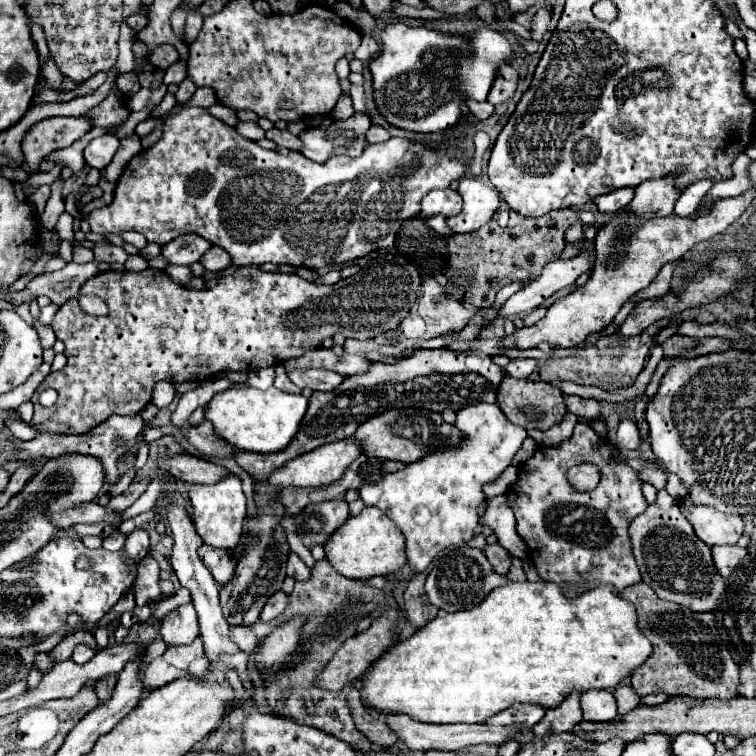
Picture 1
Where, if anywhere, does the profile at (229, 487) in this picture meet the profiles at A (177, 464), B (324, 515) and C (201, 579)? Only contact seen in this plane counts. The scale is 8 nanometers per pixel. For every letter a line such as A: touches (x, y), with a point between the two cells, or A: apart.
A: touches (209, 485)
B: apart
C: touches (195, 528)

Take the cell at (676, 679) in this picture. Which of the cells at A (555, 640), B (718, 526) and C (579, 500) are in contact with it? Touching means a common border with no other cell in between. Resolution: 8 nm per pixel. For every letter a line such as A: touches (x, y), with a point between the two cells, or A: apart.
A: touches (640, 629)
B: apart
C: touches (629, 586)

